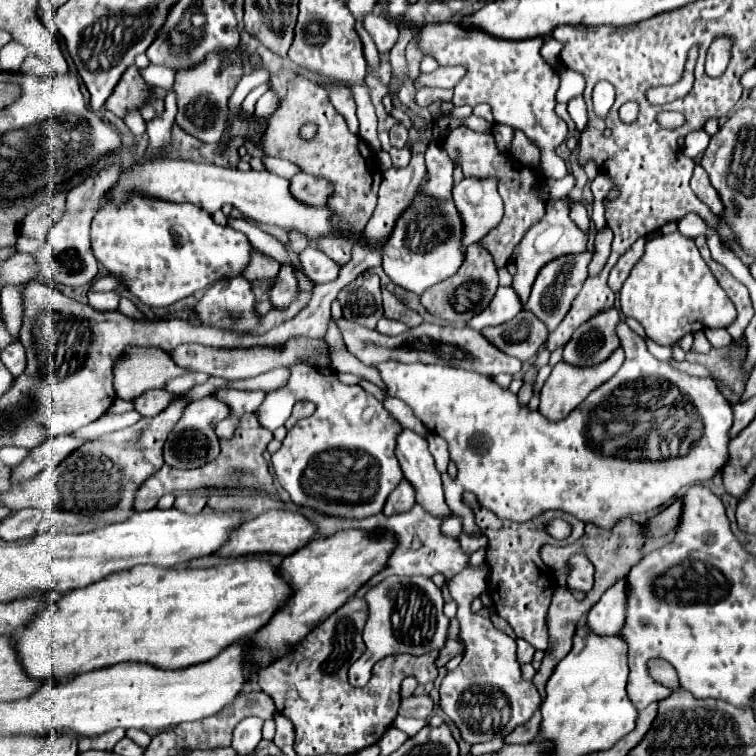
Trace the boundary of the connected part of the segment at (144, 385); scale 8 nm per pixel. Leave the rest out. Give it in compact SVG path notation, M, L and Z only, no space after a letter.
M159 348L133 352L129 360L121 360L115 368L115 392L123 400L133 400L151 388L163 388L171 378L185 374L177 368L169 354Z

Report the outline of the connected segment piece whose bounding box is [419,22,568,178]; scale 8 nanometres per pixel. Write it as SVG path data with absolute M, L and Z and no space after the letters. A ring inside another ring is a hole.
M457 22L429 24L419 34L419 46L425 54L437 58L439 64L465 64L469 76L457 84L453 94L455 106L477 106L481 102L493 108L497 124L507 124L521 130L541 150L541 170L547 178L567 176L565 162L555 154L555 148L564 142L568 127L555 114L555 92L559 88L559 74L539 54L543 36L533 40L497 40L479 28L463 26Z

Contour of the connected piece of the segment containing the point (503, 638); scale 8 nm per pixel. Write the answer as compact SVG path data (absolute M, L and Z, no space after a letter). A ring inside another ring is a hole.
M481 564L475 568L465 568L447 582L451 598L459 604L457 620L461 626L461 638L465 642L465 656L461 664L441 682L441 708L457 724L463 740L469 744L505 738L517 726L525 724L541 704L541 696L533 682L521 678L515 656L515 640L499 632L491 620L473 614L469 608L471 600L487 590L487 578L489 566Z

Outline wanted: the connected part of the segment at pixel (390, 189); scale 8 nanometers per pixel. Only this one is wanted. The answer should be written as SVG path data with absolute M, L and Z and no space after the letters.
M423 152L413 154L409 168L389 168L383 172L379 204L369 224L365 226L365 236L369 236L369 240L381 240L381 236L385 236L389 228L393 228L393 220L397 220L397 214L401 214L417 194L417 186L425 172L427 168Z

